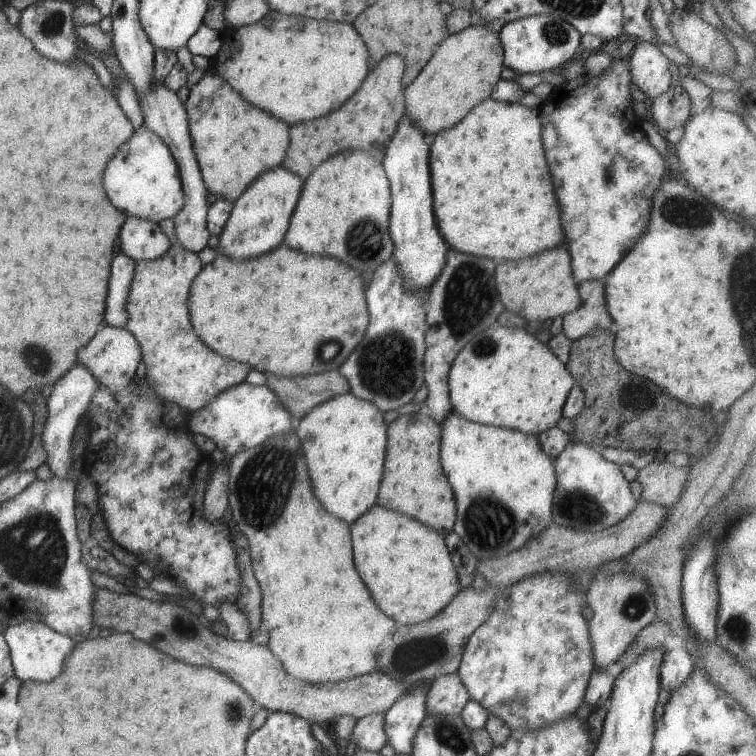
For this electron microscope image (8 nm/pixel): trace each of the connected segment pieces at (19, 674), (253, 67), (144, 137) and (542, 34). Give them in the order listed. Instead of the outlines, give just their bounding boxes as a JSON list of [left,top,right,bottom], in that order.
[[4,621,74,682],[212,9,369,124],[103,126,184,223],[498,15,580,74]]

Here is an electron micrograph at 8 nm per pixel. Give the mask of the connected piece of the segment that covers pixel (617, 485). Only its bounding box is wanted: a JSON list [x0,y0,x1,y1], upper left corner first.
[552,441,636,532]

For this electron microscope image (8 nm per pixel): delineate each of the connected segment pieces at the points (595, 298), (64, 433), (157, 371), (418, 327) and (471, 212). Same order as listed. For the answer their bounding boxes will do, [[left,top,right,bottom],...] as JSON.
[[562,279,612,338],[40,364,98,478],[124,243,249,413],[338,257,426,413],[428,97,561,260]]

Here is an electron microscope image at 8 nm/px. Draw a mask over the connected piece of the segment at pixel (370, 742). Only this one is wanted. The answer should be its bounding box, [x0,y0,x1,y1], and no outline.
[352,713,386,751]

